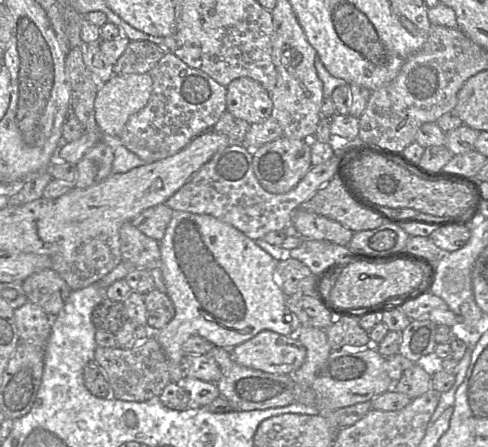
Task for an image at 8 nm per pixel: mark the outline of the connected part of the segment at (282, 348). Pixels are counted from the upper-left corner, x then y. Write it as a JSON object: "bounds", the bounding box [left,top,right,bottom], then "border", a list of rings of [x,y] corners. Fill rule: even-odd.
{"bounds":[233,330,306,374],"border":[[[263,330],[233,349],[235,360],[254,370],[293,374],[304,363],[306,348],[294,336]]]}

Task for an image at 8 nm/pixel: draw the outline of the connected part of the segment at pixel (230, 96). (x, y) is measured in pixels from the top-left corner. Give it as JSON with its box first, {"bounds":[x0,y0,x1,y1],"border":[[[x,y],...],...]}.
{"bounds":[226,77,271,123],"border":[[[240,77],[226,86],[226,110],[247,123],[263,123],[271,116],[270,93],[257,81]]]}

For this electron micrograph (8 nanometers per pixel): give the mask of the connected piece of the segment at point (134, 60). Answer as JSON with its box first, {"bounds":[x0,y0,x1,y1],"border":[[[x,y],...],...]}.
{"bounds":[113,40,167,75],"border":[[[148,40],[130,41],[114,64],[113,75],[146,74],[167,52]]]}

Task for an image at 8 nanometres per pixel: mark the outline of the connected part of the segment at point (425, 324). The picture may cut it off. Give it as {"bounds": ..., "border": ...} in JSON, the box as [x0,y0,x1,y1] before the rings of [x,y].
{"bounds":[399,320,437,363],"border":[[[411,320],[402,331],[399,353],[414,363],[421,357],[434,353],[437,345],[436,326],[430,320]]]}

